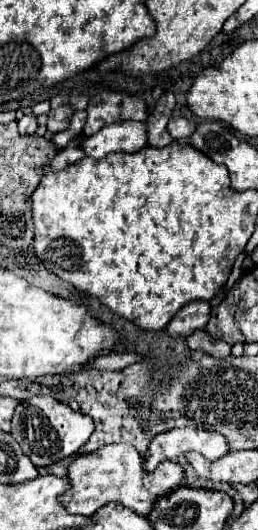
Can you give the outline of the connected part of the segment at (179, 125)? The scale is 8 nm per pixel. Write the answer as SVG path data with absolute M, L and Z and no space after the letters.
M172 117L168 121L168 133L174 137L174 139L186 139L186 135L190 131L196 129L196 123L186 119L186 117Z

